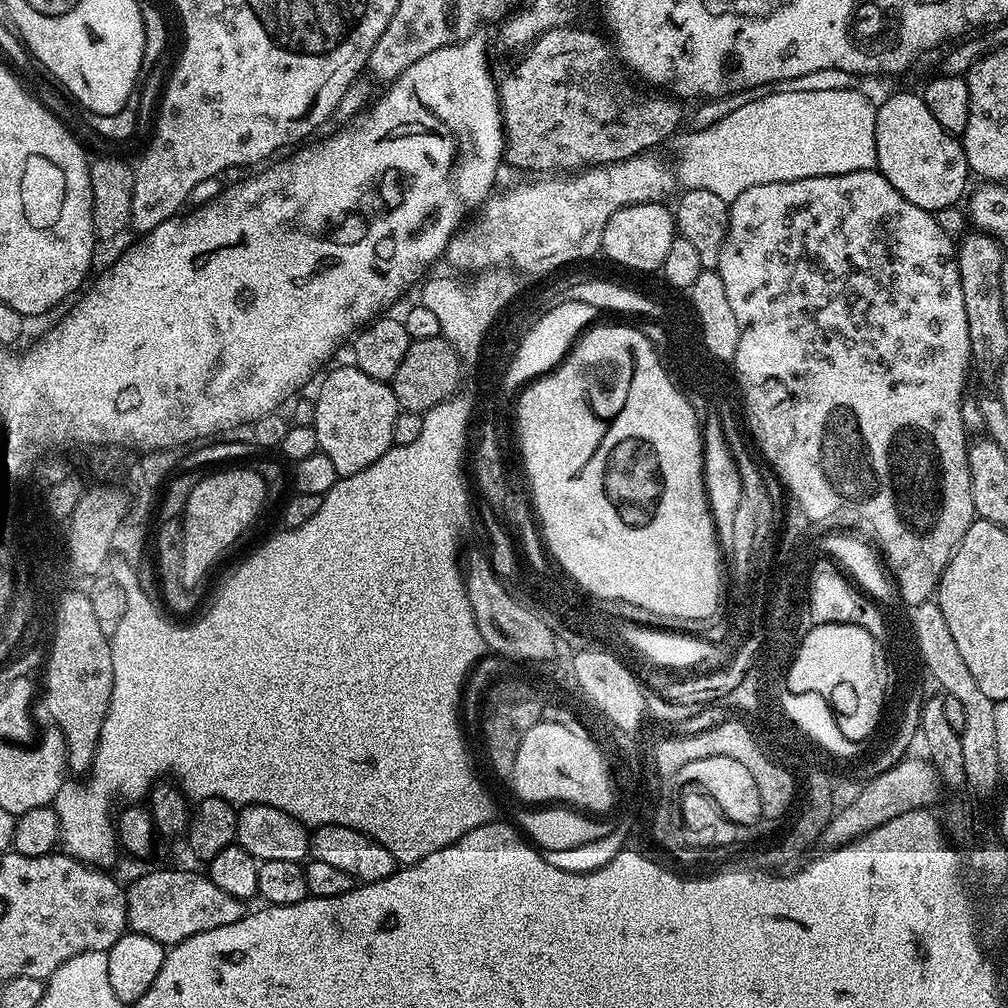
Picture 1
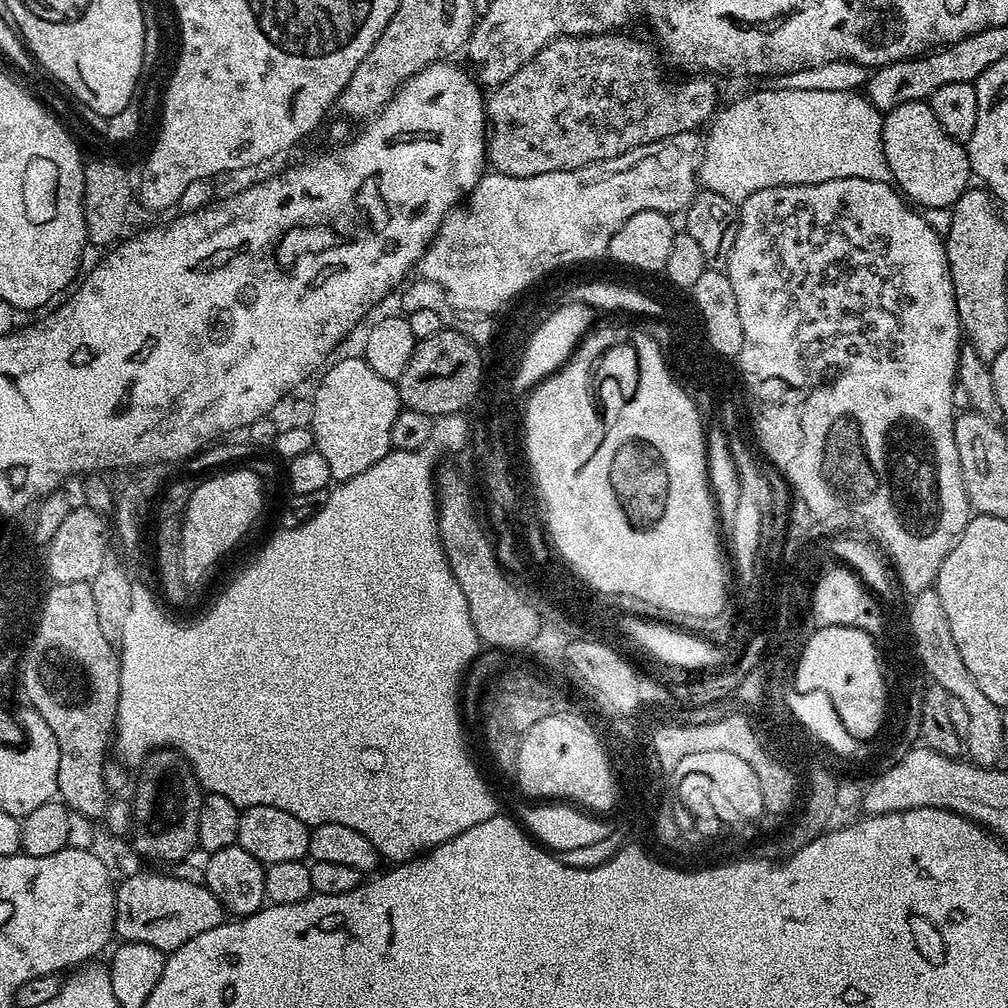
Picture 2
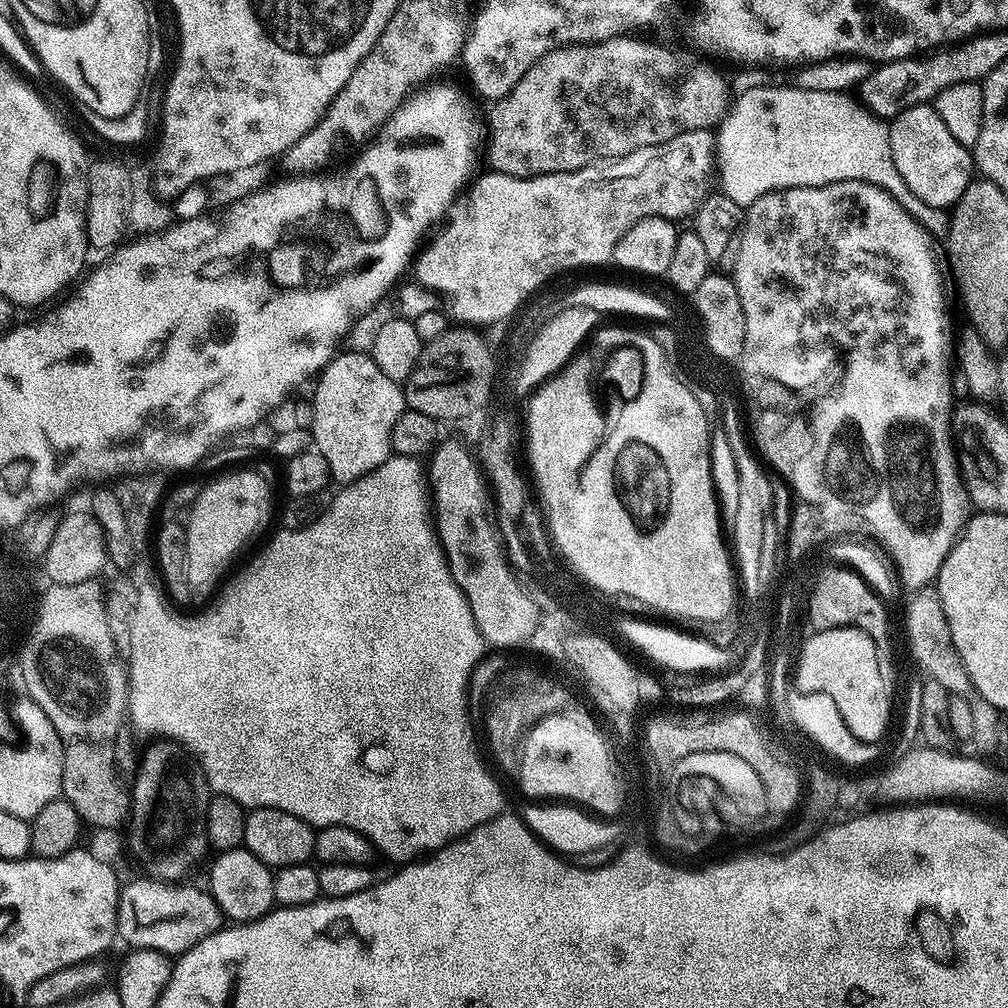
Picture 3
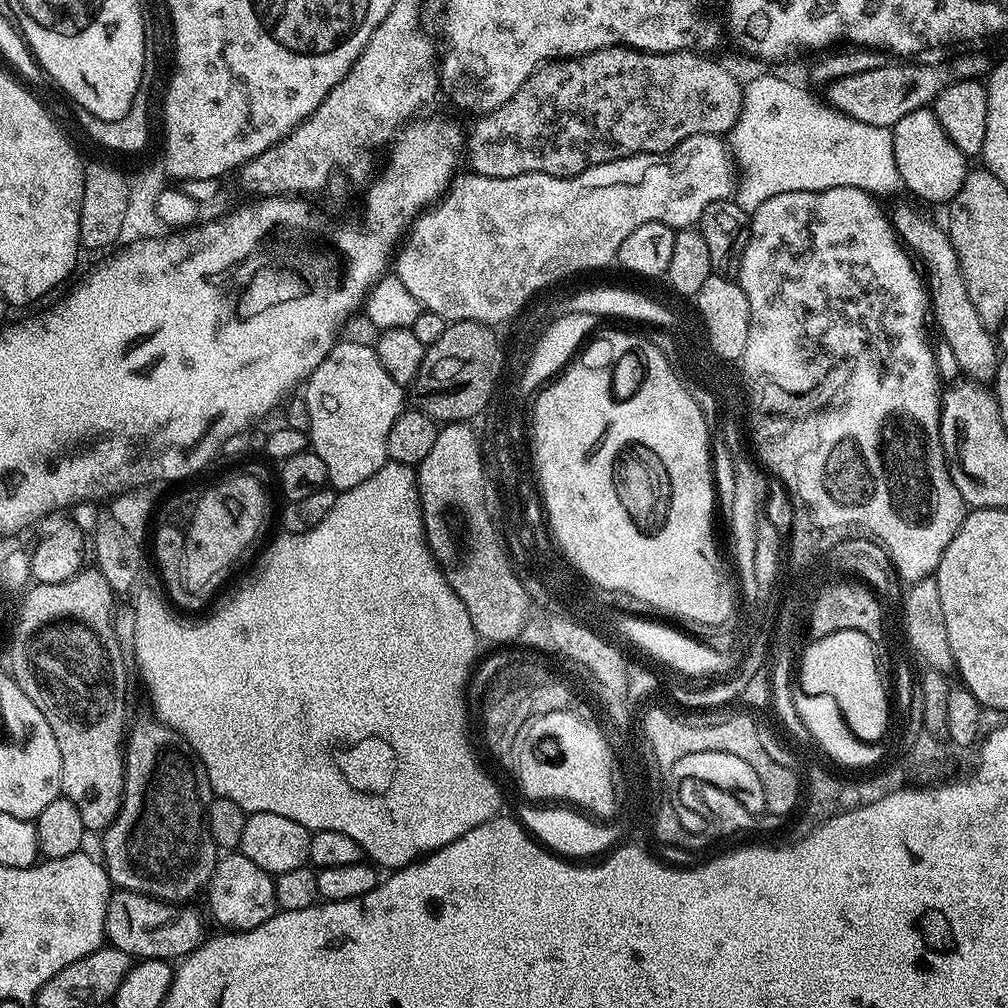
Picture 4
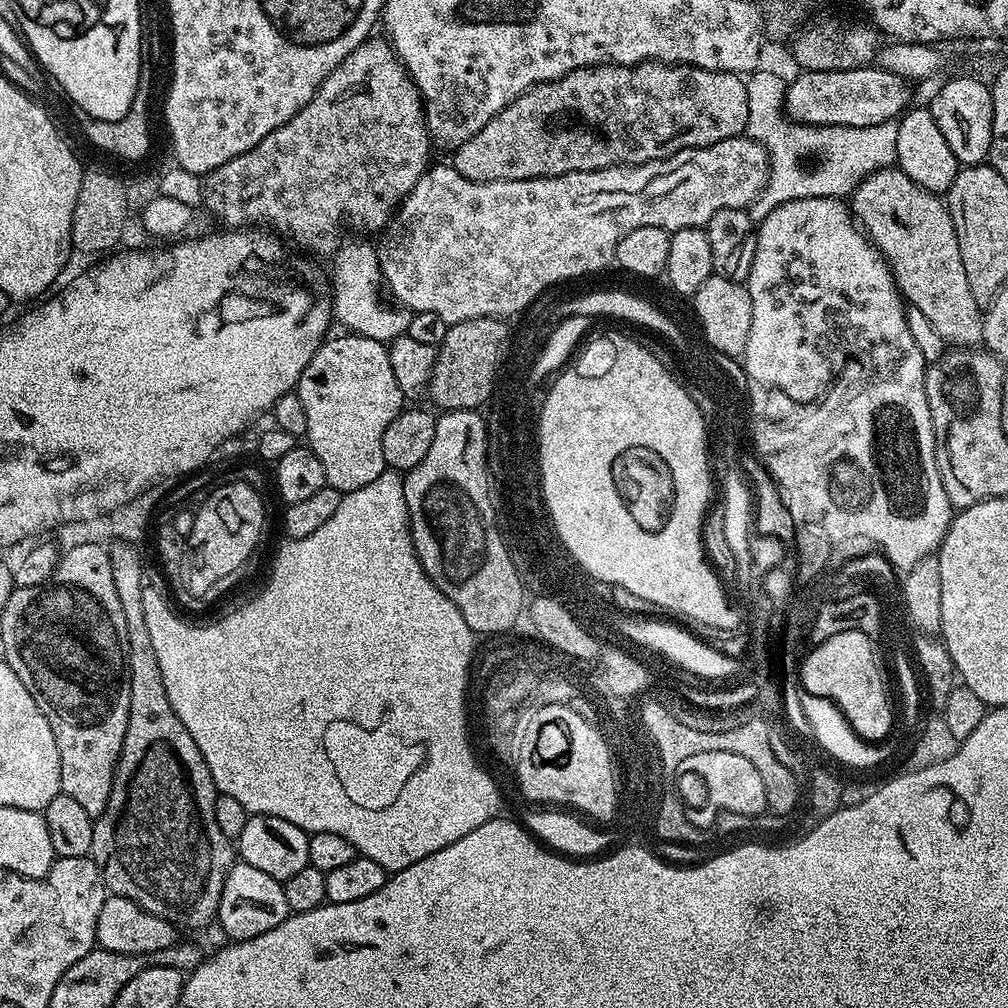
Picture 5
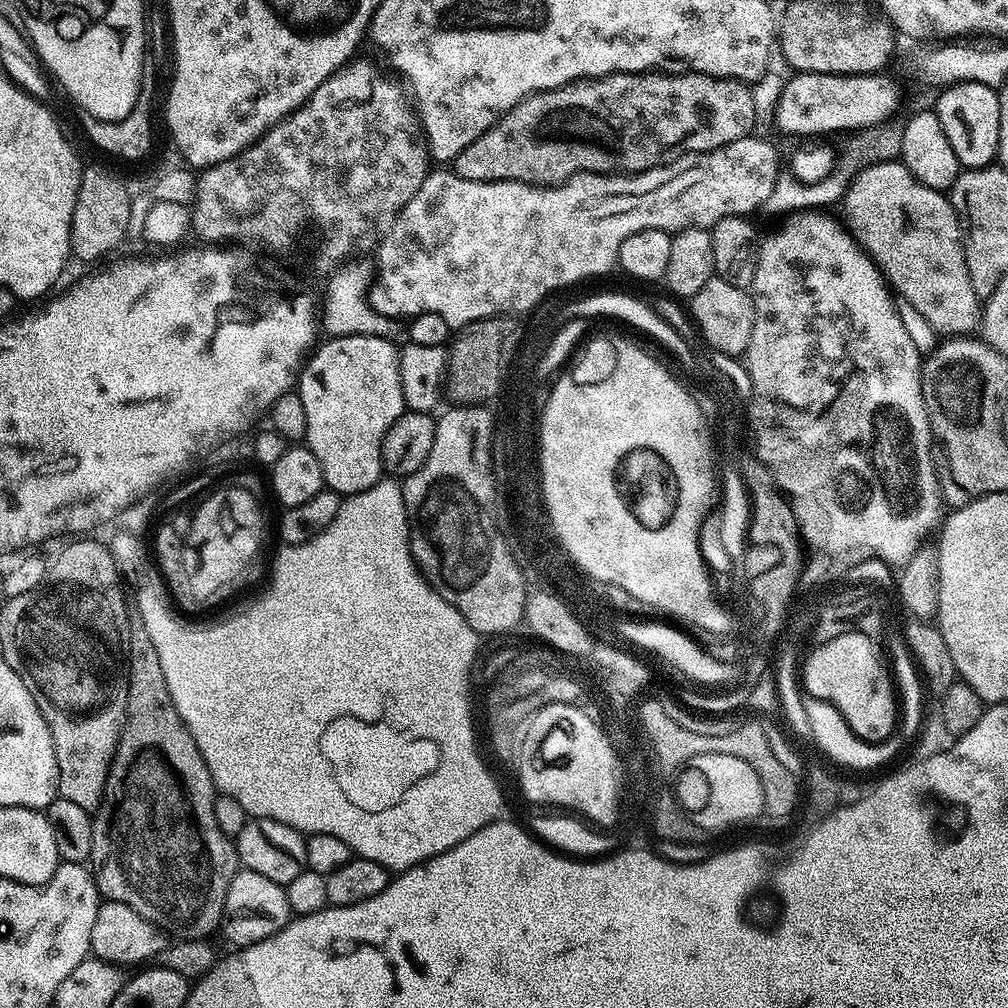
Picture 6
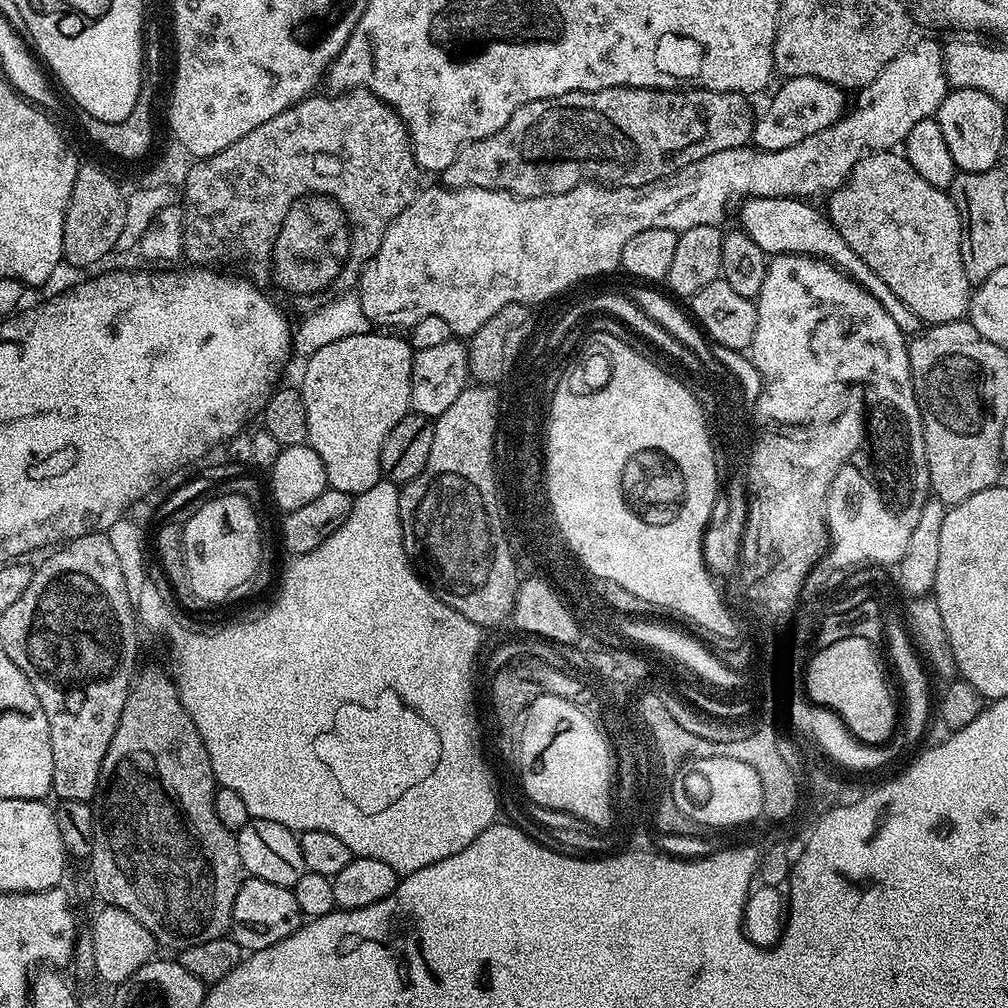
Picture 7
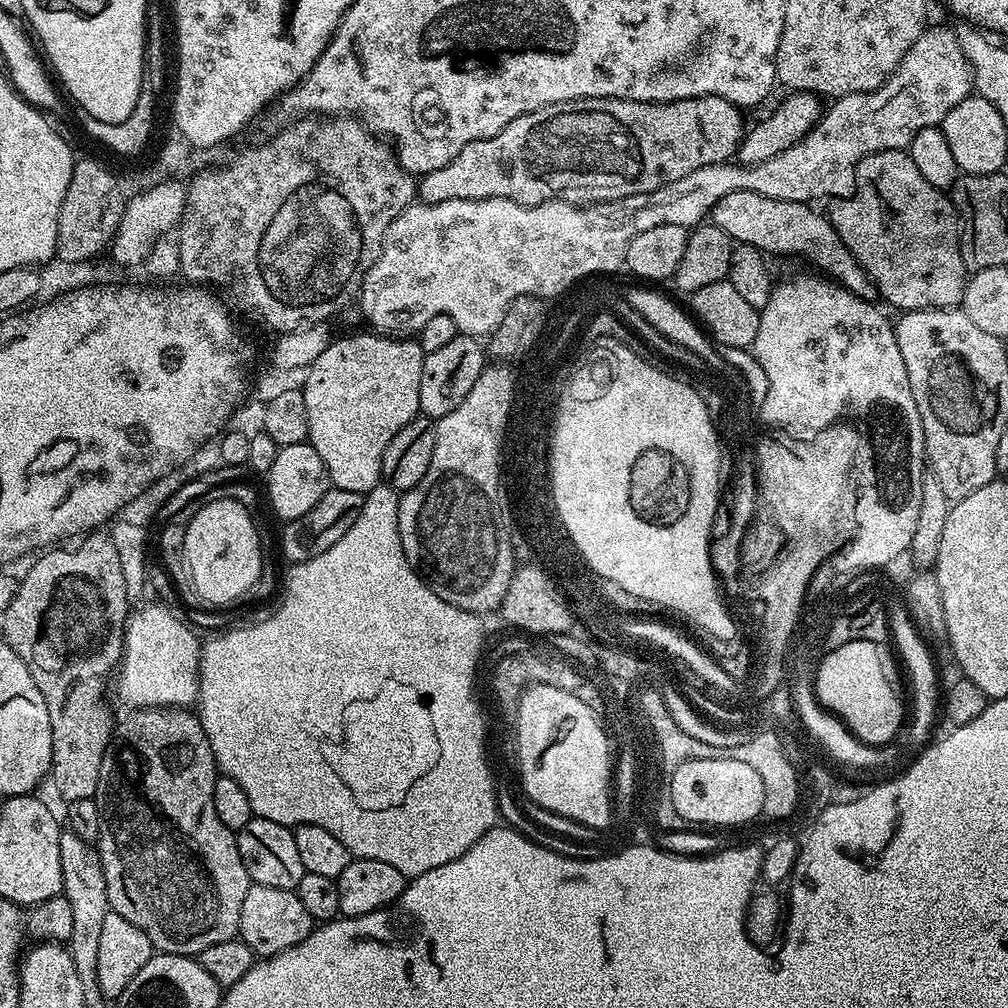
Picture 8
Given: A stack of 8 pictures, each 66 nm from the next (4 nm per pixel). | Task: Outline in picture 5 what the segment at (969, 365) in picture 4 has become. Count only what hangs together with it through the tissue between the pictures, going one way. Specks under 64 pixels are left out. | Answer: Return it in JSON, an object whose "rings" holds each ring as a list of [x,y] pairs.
{"rings":[[[898,166],[867,176],[850,196],[852,215],[872,245],[884,256],[900,295],[926,314],[945,345],[976,348],[984,338],[984,312],[970,294],[970,281],[962,266],[958,234],[947,203],[937,193],[918,186]]]}

